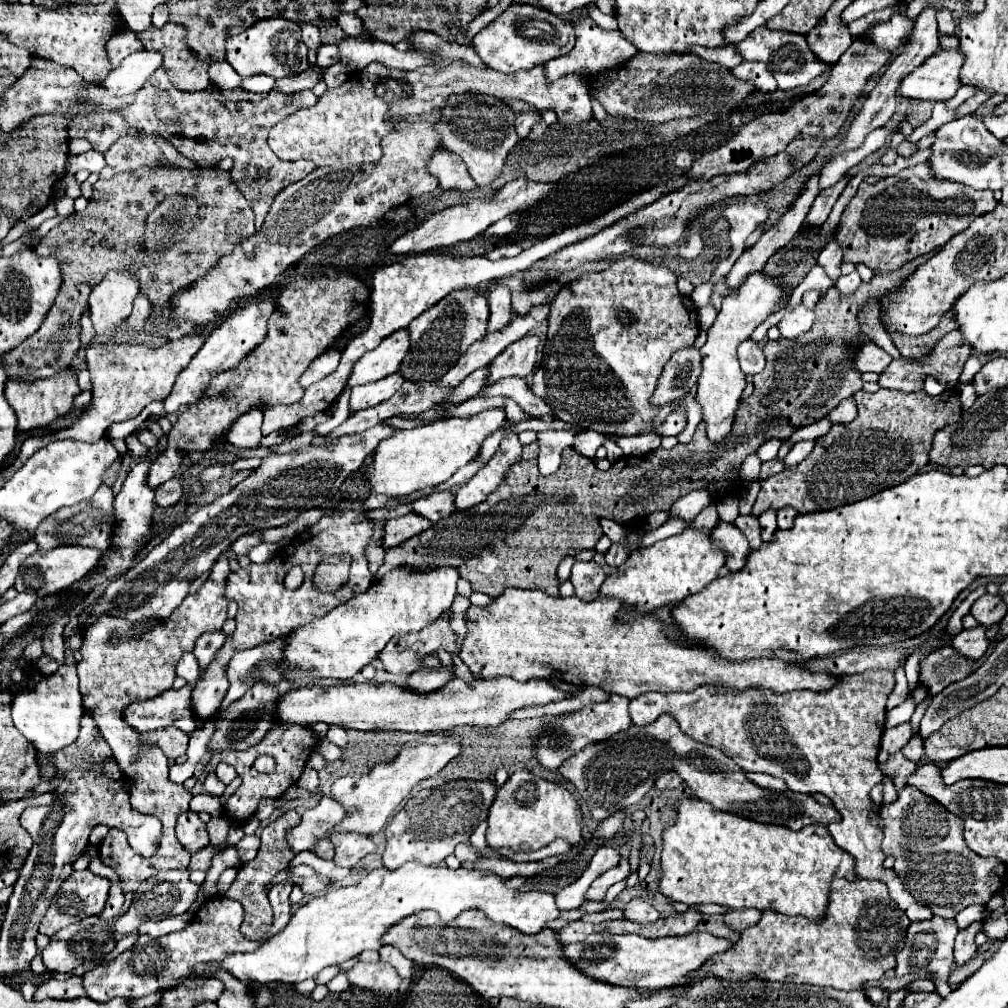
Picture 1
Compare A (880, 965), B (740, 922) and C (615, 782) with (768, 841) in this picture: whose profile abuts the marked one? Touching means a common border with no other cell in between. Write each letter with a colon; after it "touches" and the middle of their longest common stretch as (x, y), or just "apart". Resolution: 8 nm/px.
A: touches (826, 904)
B: touches (747, 907)
C: touches (753, 819)

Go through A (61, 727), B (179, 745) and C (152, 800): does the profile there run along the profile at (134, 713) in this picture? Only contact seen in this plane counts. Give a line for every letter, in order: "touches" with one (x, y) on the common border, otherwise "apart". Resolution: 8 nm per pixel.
A: apart
B: touches (165, 727)
C: touches (140, 700)

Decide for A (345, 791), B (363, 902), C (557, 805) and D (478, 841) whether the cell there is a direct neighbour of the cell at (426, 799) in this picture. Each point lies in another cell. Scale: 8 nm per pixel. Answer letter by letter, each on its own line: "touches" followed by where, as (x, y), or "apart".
A: touches (393, 817)
B: touches (394, 868)
C: touches (491, 803)
D: touches (475, 829)

